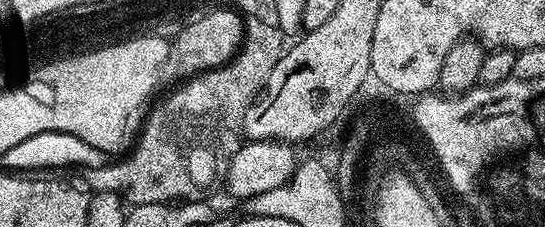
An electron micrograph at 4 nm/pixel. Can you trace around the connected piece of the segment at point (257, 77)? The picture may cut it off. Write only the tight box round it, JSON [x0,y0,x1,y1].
[89,17,284,207]

